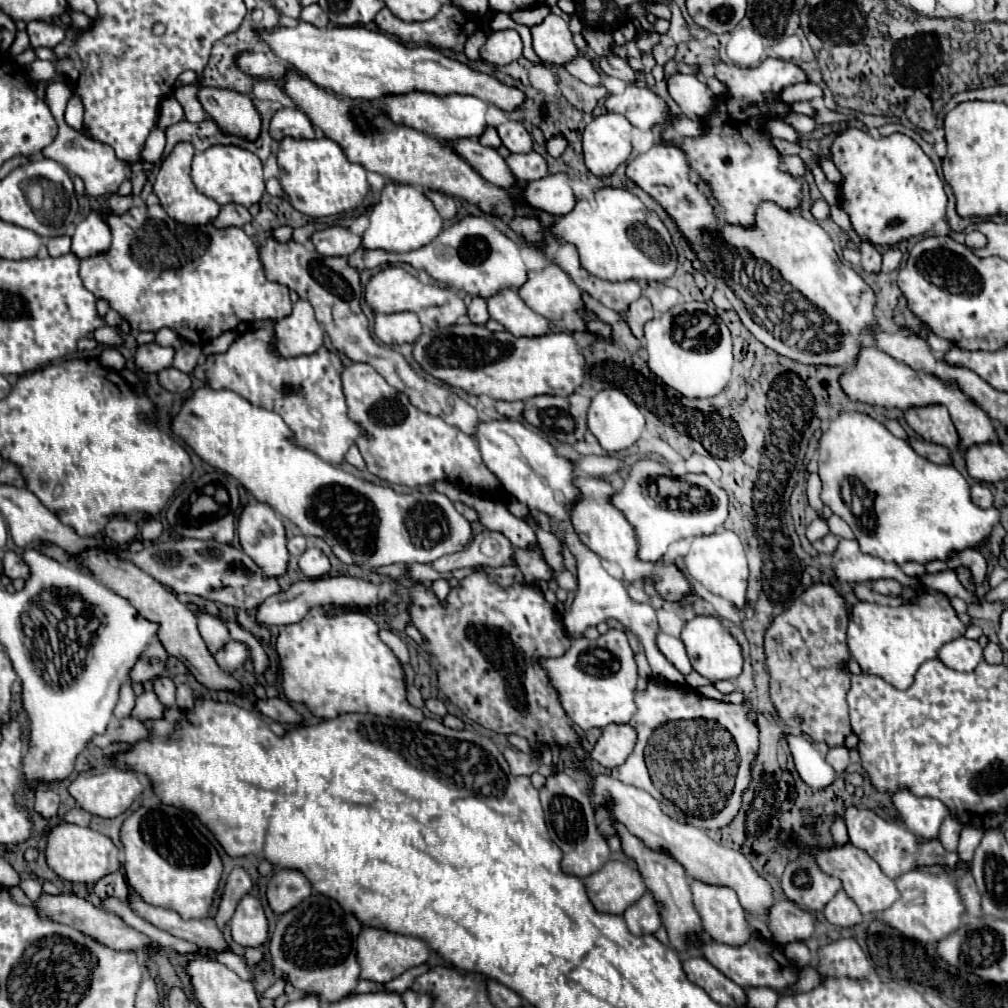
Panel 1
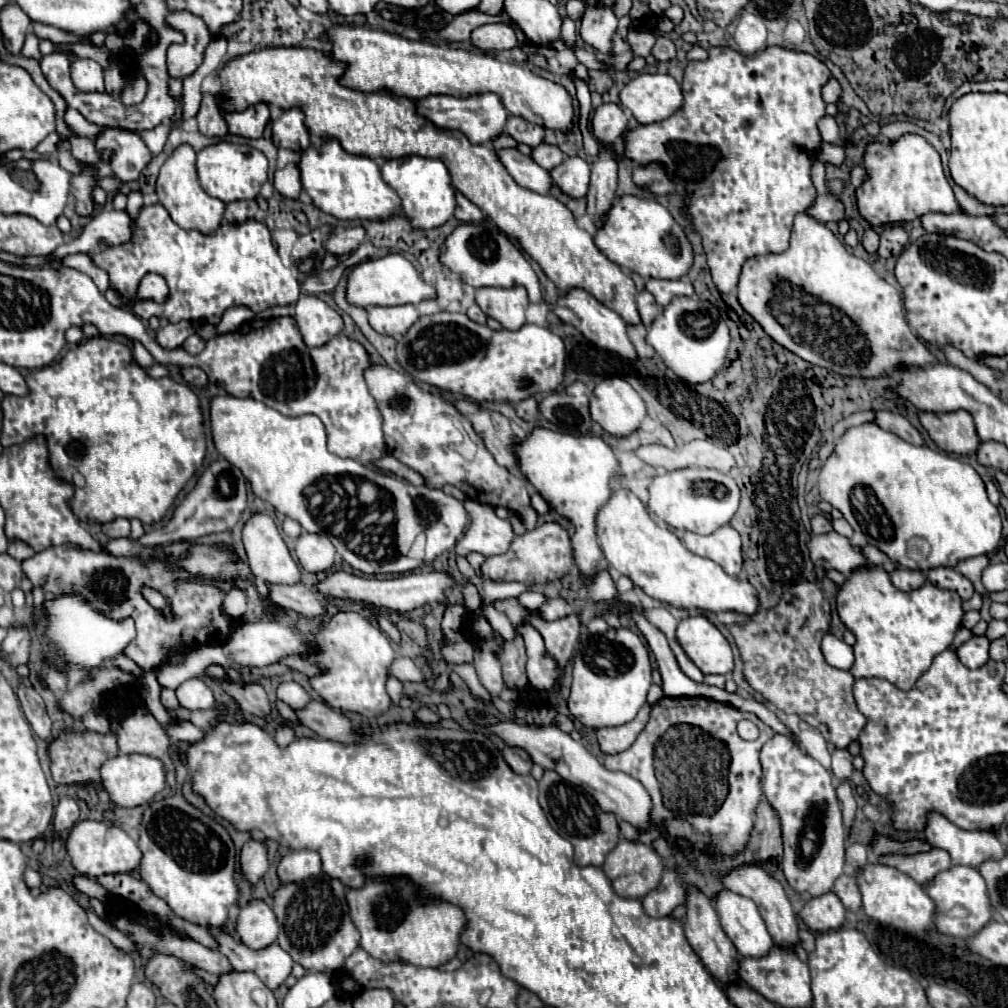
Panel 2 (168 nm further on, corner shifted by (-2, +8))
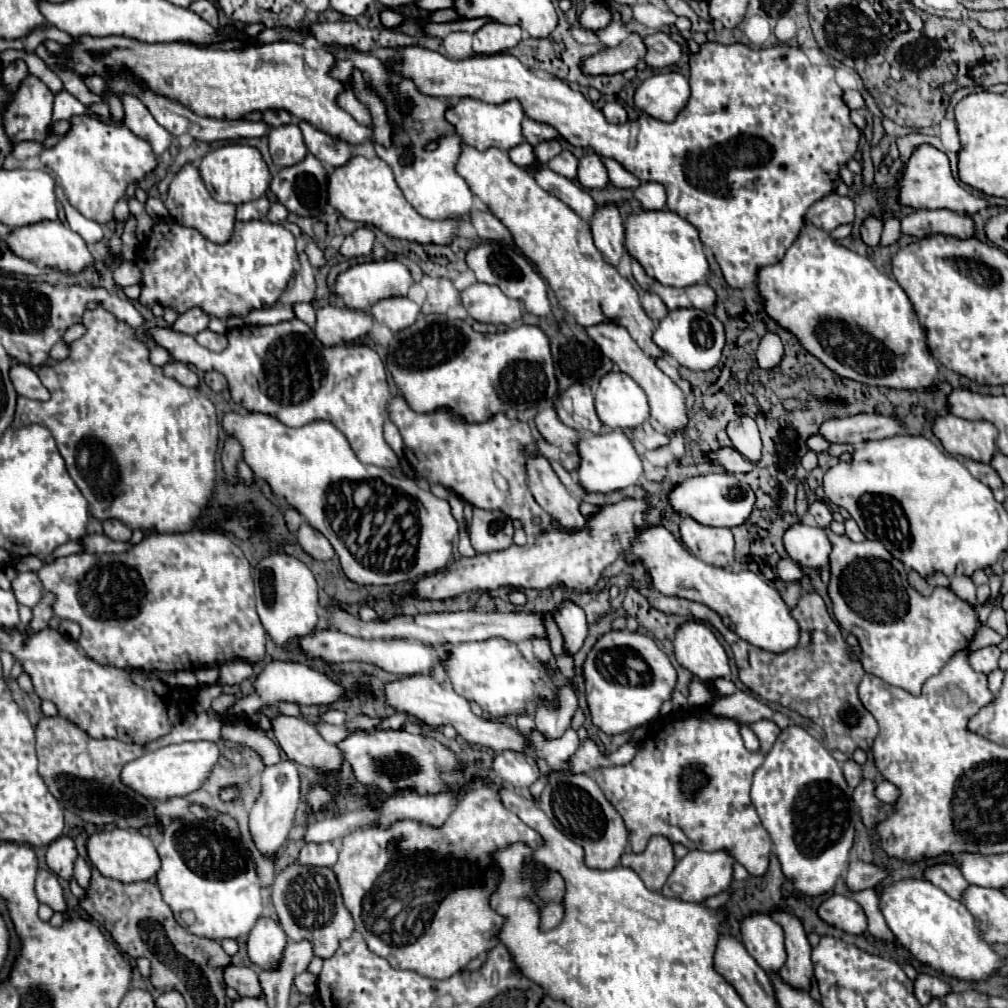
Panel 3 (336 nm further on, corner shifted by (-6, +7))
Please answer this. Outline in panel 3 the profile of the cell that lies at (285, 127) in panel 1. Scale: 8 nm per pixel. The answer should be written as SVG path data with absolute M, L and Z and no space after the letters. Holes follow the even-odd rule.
M297 124L271 128L267 140L269 140L269 154L275 166L281 166L281 168L293 166L301 162L307 154L307 146L303 142L303 136Z

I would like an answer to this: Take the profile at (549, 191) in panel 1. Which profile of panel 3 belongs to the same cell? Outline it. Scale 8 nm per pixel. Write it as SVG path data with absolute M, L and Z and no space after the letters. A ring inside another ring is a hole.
M589 152L579 160L579 176L577 176L577 180L585 188L605 188L609 184L607 168L605 168L599 154Z

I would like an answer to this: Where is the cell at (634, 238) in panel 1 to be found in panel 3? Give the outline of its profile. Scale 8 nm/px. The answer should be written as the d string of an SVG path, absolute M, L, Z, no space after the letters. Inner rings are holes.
M671 210L631 214L625 222L625 248L651 278L667 286L693 286L709 278L709 262L699 240L699 230Z

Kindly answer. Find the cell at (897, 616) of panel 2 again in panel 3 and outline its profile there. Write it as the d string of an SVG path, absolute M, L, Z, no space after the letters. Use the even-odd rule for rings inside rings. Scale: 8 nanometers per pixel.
M831 528L823 530L833 546L829 554L833 614L839 626L859 640L865 672L919 696L923 684L939 674L955 652L969 648L981 626L975 608L949 588L935 588L929 596L917 592L907 582L905 566L879 542L853 542L831 532Z

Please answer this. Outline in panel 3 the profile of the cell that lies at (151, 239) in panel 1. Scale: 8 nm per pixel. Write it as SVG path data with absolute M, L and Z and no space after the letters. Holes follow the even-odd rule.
M157 222L151 238L145 240L139 248L139 266L143 272L143 292L139 298L141 304L153 306L155 302L159 302L161 306L175 308L179 314L193 306L199 306L209 316L227 320L231 316L247 316L251 310L273 306L279 300L281 292L287 288L289 280L295 274L297 248L295 236L281 224L273 222L237 222L231 240L225 244L213 244L195 228L187 228L177 222Z

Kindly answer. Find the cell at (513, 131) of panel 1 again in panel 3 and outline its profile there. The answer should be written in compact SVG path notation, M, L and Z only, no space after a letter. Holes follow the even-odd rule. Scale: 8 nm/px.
M525 118L525 120L523 120L523 136L525 136L525 140L527 140L529 144L537 146L537 144L541 144L541 142L545 142L545 140L557 138L559 132L557 132L553 126L549 126L549 124L543 124L543 122Z

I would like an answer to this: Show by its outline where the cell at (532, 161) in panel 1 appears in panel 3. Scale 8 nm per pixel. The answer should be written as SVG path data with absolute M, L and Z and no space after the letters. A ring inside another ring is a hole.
M563 150L559 156L555 156L553 160L547 162L547 166L553 172L557 172L557 174L569 178L569 180L577 178L577 164L579 164L579 160L571 152L567 152L567 150Z

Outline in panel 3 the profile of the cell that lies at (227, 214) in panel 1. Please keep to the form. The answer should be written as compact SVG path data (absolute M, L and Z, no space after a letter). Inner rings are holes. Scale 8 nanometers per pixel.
M261 196L257 200L245 202L237 206L237 220L247 222L247 220L267 220L267 212L269 212L271 202L267 200L267 196Z

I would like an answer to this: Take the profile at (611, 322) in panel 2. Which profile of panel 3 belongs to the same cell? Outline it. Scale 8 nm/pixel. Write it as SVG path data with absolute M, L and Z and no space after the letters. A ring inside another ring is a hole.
M603 322L603 324L597 324L597 326L591 326L587 328L587 334L595 340L595 344L601 348L601 352L613 360L613 364L617 364L617 368L625 374L629 374L647 394L649 398L649 406L651 406L651 416L649 416L649 422L651 426L657 430L657 432L663 432L667 436L675 436L675 434L681 434L685 432L687 424L689 424L689 418L687 418L687 410L685 410L685 394L681 392L681 388L669 378L665 376L655 360L647 358L643 354L643 350L639 350L637 342L629 336L629 332L615 324L615 322Z

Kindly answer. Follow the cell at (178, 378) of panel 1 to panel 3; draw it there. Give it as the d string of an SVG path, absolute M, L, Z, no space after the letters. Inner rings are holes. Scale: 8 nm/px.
M207 372L205 382L211 386L213 392L221 392L221 390L227 388L227 380L225 380L225 376L221 372Z

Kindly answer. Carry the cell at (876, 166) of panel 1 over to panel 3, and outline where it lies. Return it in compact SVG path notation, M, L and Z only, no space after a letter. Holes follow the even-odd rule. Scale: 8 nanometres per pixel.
M919 146L919 150L915 150L915 154L909 158L905 172L899 180L899 202L911 208L919 208L919 206L931 208L931 210L945 208L957 214L973 214L989 208L989 202L985 198L973 196L971 192L967 192L963 186L957 184L949 168L947 154L933 146Z

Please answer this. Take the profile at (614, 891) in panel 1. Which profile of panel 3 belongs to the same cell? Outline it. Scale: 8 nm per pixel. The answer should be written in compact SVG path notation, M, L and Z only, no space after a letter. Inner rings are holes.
M653 836L641 854L625 854L621 864L635 870L649 890L659 892L675 868L673 844L665 836Z

